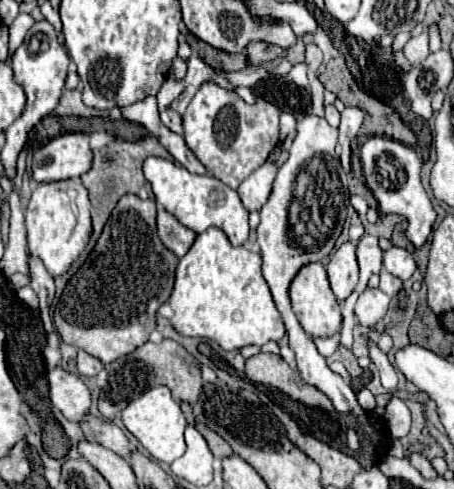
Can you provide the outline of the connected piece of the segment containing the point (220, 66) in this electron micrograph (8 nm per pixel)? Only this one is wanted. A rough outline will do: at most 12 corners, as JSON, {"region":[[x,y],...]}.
{"region":[[185,32],[187,44],[203,62],[233,72],[247,66],[245,54],[229,54]]}

